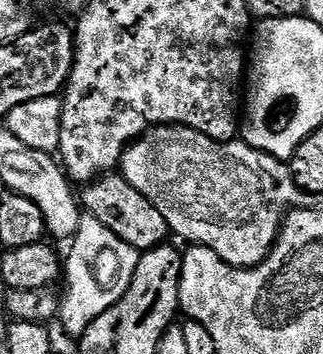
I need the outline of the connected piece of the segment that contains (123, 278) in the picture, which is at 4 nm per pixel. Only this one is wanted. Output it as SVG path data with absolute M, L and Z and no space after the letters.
M88 212L82 215L71 242L74 245L63 264L67 290L59 306L59 322L62 322L67 333L79 338L95 319L126 294L141 254Z

